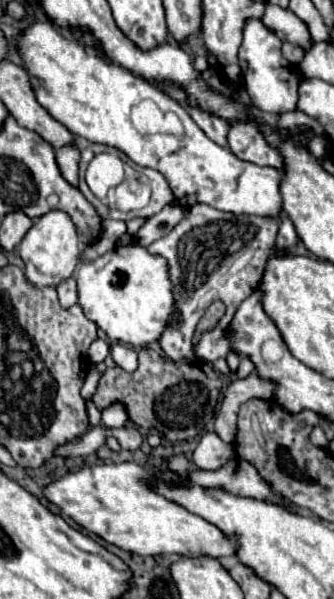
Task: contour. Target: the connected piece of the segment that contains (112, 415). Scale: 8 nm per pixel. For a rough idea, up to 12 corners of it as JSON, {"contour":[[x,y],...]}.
{"contour":[[112,404],[102,412],[106,428],[122,428],[128,420],[124,406]]}

